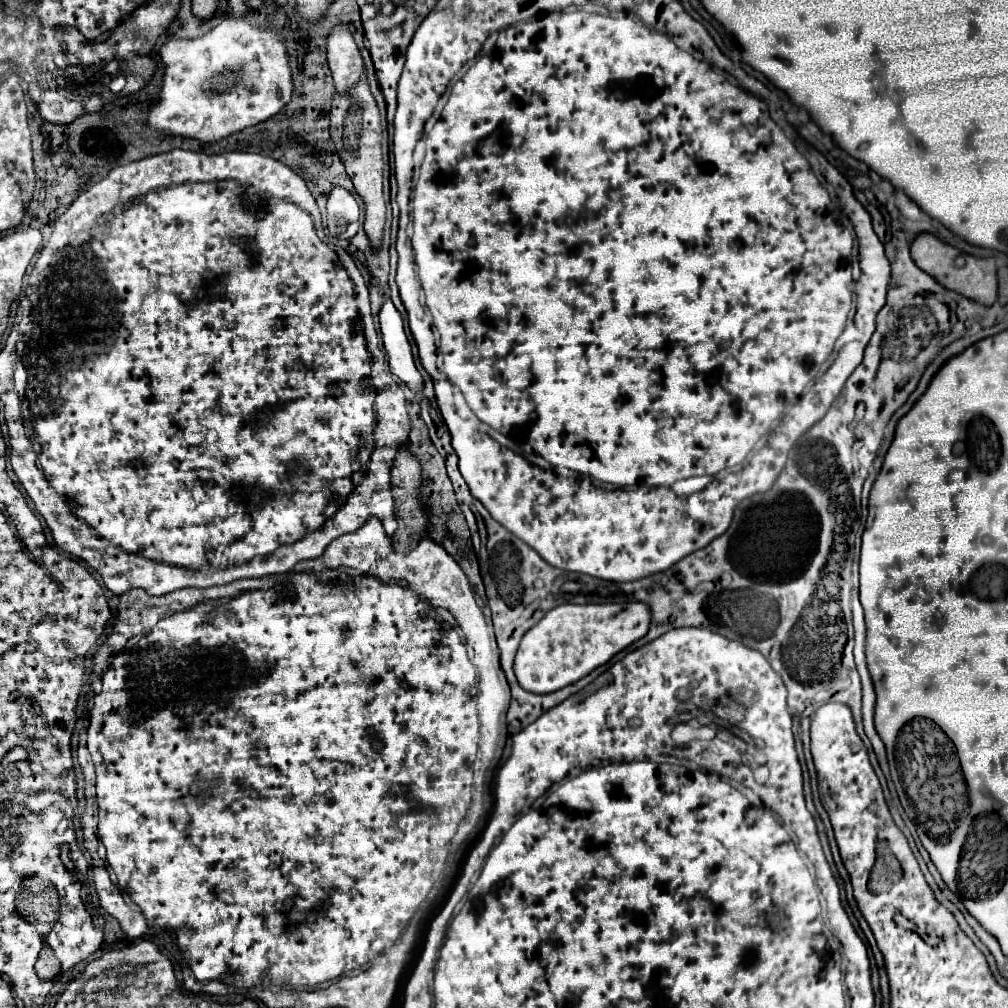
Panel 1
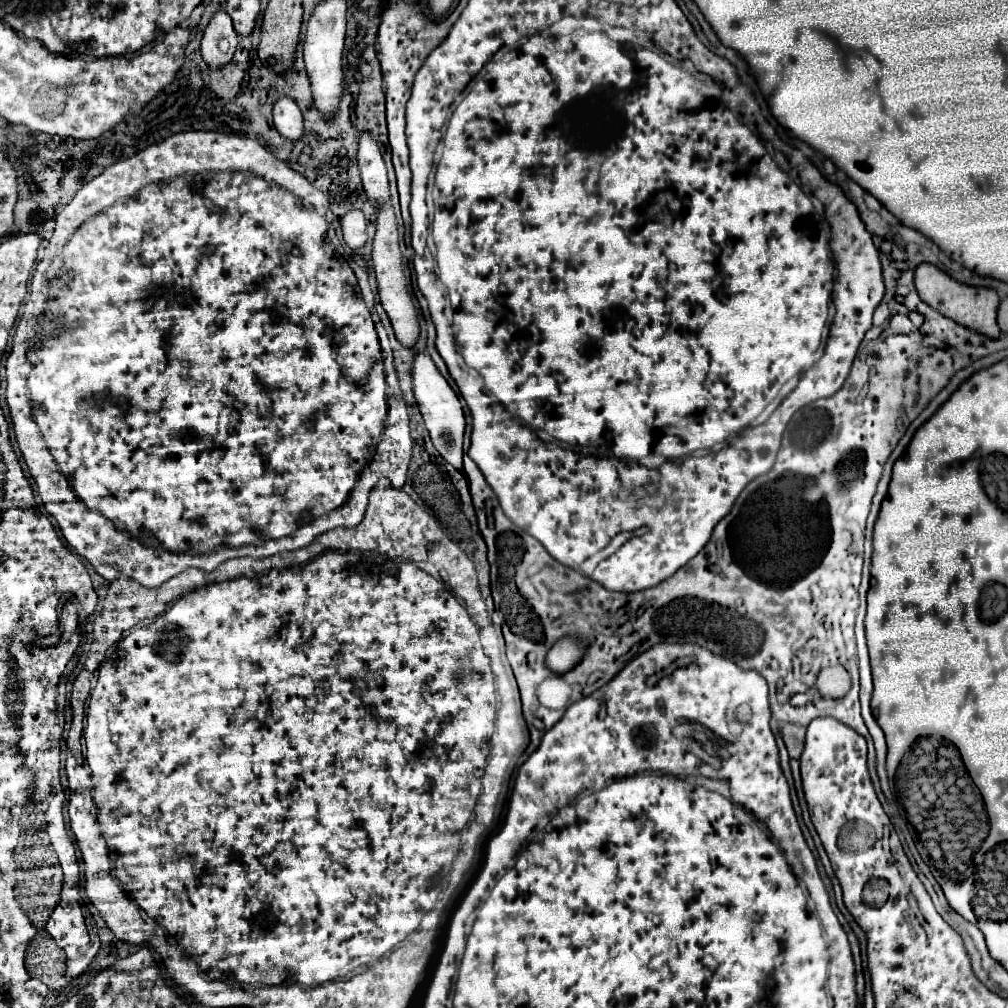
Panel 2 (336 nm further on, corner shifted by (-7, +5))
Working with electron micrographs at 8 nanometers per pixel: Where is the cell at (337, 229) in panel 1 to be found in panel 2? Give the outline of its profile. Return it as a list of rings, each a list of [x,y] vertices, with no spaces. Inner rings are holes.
[[[351,211],[341,219],[343,225],[343,237],[345,243],[351,249],[361,249],[367,243],[367,231],[365,231],[365,217],[361,211]]]

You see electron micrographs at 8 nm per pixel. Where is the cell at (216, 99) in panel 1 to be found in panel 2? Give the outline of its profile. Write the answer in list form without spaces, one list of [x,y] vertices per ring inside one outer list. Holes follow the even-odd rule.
[[[281,97],[273,107],[275,129],[289,141],[299,141],[303,137],[303,117],[297,103],[291,97]]]

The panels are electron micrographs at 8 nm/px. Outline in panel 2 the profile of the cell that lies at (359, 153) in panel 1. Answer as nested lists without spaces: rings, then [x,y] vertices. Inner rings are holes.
[[[379,207],[377,209],[377,235],[373,241],[373,265],[375,265],[375,275],[377,275],[377,285],[379,285],[379,297],[385,313],[389,315],[389,321],[393,325],[395,337],[403,347],[413,347],[419,339],[419,319],[417,319],[417,309],[411,301],[411,295],[407,293],[407,283],[405,283],[405,273],[403,273],[403,261],[401,261],[401,251],[399,251],[399,235],[397,235],[397,223],[393,215],[393,207]]]

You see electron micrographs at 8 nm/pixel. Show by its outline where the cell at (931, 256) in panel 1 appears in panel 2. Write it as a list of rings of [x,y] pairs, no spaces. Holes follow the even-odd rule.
[[[923,263],[915,269],[915,287],[919,297],[929,305],[935,307],[935,311],[939,311],[941,315],[953,319],[955,323],[961,323],[963,327],[969,327],[989,339],[997,339],[1001,335],[999,325],[997,325],[997,307],[999,307],[999,297],[993,289],[985,289],[985,287],[969,287],[969,285],[961,285],[955,279],[951,279],[947,273],[943,273],[941,269],[937,269],[935,265]]]

